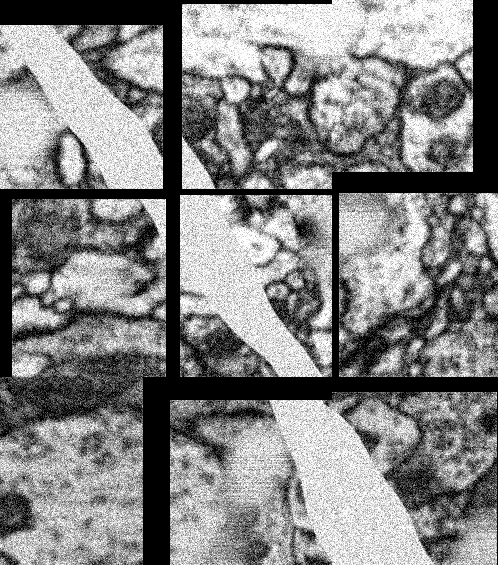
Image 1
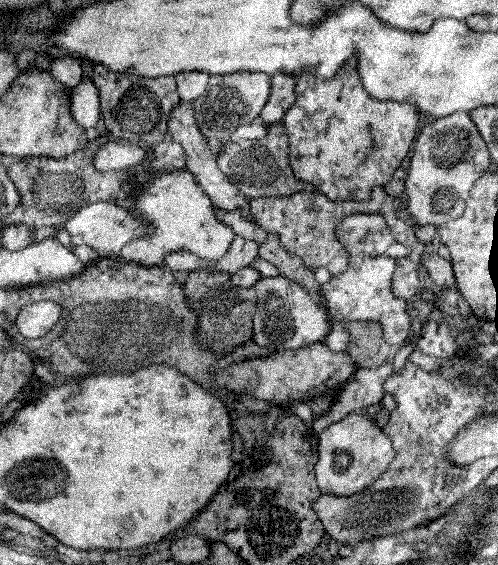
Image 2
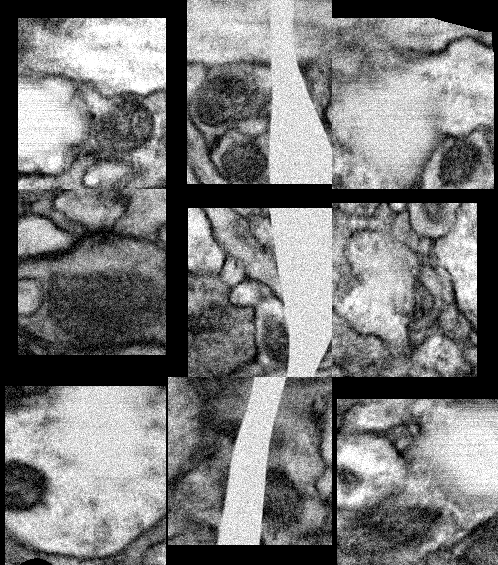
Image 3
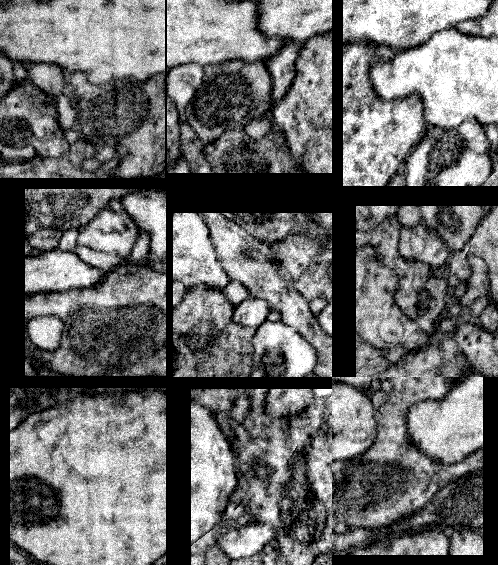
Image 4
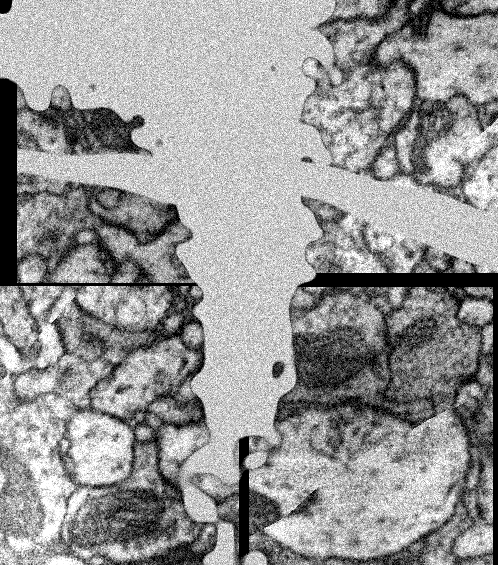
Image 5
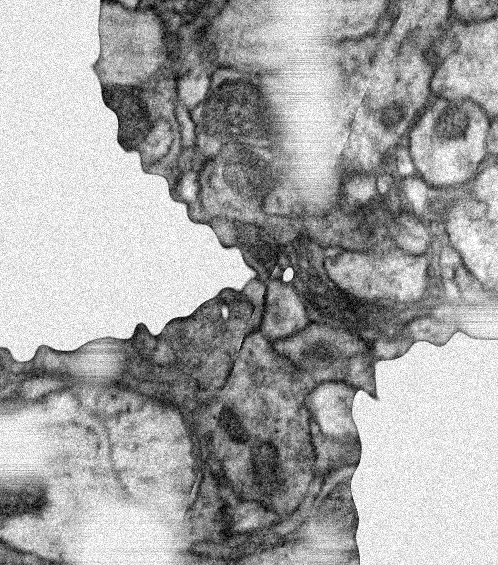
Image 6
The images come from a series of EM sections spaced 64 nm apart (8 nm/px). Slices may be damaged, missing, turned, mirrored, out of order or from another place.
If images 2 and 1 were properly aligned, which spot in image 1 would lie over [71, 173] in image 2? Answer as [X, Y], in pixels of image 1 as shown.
[62, 219]

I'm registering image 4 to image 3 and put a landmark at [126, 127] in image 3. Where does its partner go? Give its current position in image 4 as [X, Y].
[123, 112]

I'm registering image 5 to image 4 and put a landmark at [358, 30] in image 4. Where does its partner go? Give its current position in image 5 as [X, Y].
[346, 9]

